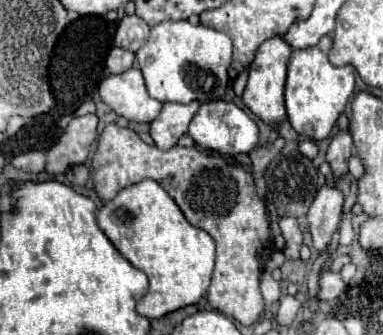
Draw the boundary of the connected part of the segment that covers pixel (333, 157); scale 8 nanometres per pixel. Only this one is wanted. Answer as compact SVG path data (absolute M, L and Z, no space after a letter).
M338 130L338 134L332 138L332 142L328 146L328 152L326 152L326 160L332 166L336 176L344 176L348 172L350 150L352 150L350 130Z

